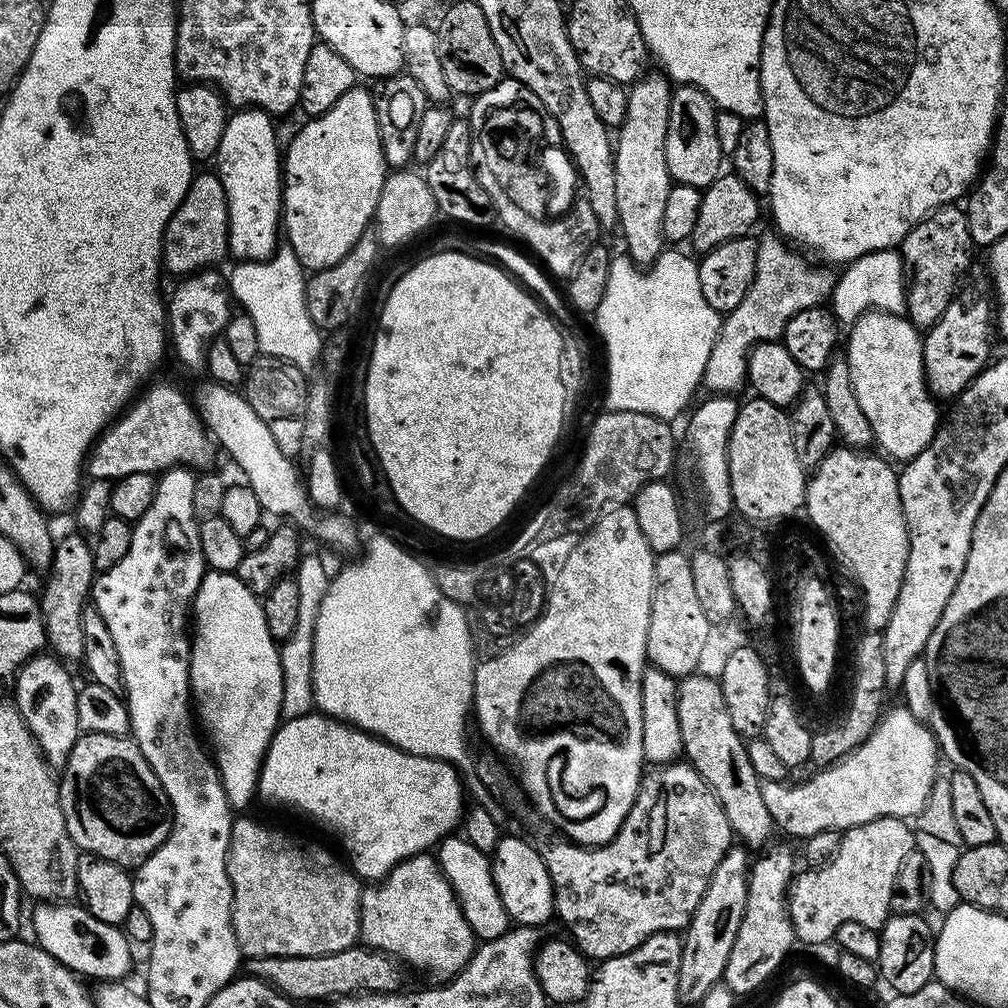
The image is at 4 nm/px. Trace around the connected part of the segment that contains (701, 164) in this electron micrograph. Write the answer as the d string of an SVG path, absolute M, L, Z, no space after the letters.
M682 84L673 87L664 149L666 150L666 166L677 185L685 184L688 187L703 190L721 176L722 153L718 146L717 111L712 99L698 86Z

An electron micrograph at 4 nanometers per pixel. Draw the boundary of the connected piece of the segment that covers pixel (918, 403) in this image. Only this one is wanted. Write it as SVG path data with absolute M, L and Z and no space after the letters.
M873 310L862 313L850 325L846 344L847 340L850 382L872 427L873 441L877 445L880 443L879 451L893 461L913 460L926 450L942 420L941 413L936 413L937 401L928 391L928 381L924 379L921 329L907 315Z

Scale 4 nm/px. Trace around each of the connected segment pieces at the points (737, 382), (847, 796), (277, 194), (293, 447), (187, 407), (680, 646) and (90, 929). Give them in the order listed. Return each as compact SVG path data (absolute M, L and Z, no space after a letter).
M771 235L756 240L758 258L754 282L750 282L746 298L742 298L733 312L723 317L720 333L710 350L702 381L703 387L709 388L709 393L736 394L740 387L745 387L748 379L748 354L752 347L757 342L779 341L786 330L786 322L790 322L798 310L821 307L832 295L836 276L831 267L815 268L807 264L796 253L799 251L795 247L789 246L779 235Z
M897 706L891 710L885 711L881 720L877 724L876 728L871 734L859 744L850 754L844 756L843 760L836 761L833 765L827 765L822 769L819 769L812 778L802 783L801 786L792 784L793 782L781 782L778 780L761 780L760 789L762 790L762 798L766 798L766 810L770 810L770 818L773 825L777 829L780 828L784 832L789 832L790 835L798 837L798 840L805 840L813 836L816 833L821 833L822 830L835 829L839 832L845 832L850 828L856 828L859 825L864 825L866 822L874 821L879 817L896 816L900 819L906 820L917 817L925 806L929 794L931 794L931 788L933 788L934 781L937 779L938 773L936 773L936 764L940 759L940 751L935 740L935 733L921 720L914 718L910 714L908 708L903 706Z
M261 108L233 111L214 157L214 171L226 190L228 203L228 251L236 262L268 260L278 247L276 239L282 236L282 144L276 141L276 128L272 124L275 124L273 117Z
M259 355L253 364L247 365L242 385L242 395L250 402L254 414L266 422L274 442L286 457L295 459L303 451L302 426L306 418L306 398L310 383L305 369L294 366L282 358Z
M155 384L145 387L127 409L101 432L100 439L92 445L86 457L89 477L115 482L126 474L160 474L177 466L193 470L213 467L213 441L189 397L187 400L172 384Z
M683 551L661 552L656 556L654 566L654 590L650 602L650 630L646 630L647 663L653 668L662 670L666 674L683 678L691 676L697 671L700 659L708 648L708 635L714 632L714 625L708 621L706 614L702 614L702 606L694 590L694 577L690 571L690 559L683 556Z
M40 902L35 905L32 912L32 932L35 943L45 948L49 954L60 964L64 964L69 970L75 972L81 978L89 976L92 982L103 982L105 980L123 981L132 964L133 945L127 936L115 924L98 922L94 914L90 914L79 903L76 902Z

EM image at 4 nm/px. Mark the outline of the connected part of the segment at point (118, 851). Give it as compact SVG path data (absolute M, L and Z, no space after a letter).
M93 732L80 735L59 773L58 783L66 830L80 852L89 852L98 858L106 858L106 862L135 870L154 854L154 850L158 850L158 846L162 846L162 842L166 842L172 829L172 807L166 798L166 790L162 790L162 782L158 782L136 741L128 736Z

